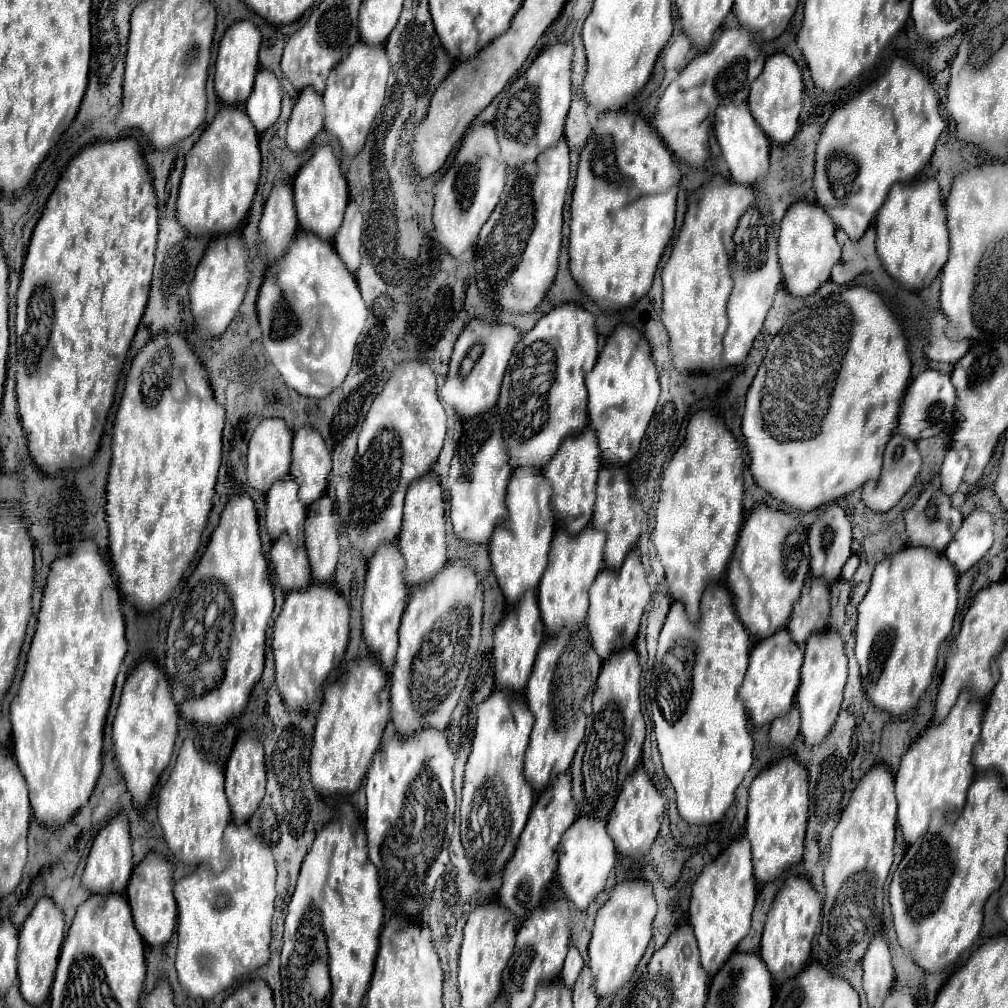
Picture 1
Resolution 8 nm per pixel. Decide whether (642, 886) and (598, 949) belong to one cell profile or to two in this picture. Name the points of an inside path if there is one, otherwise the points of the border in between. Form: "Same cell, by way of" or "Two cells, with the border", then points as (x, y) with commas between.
Same cell, by way of (619, 926)

